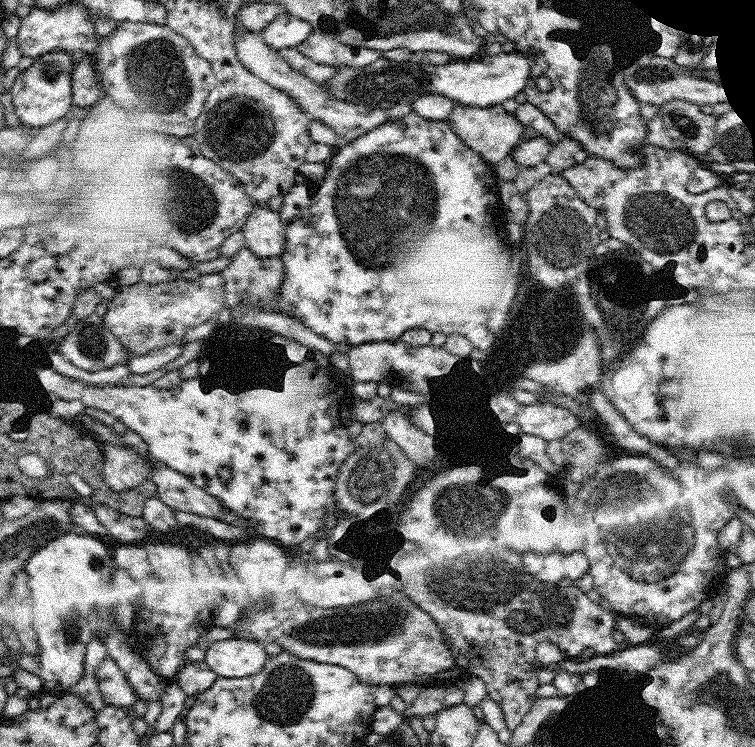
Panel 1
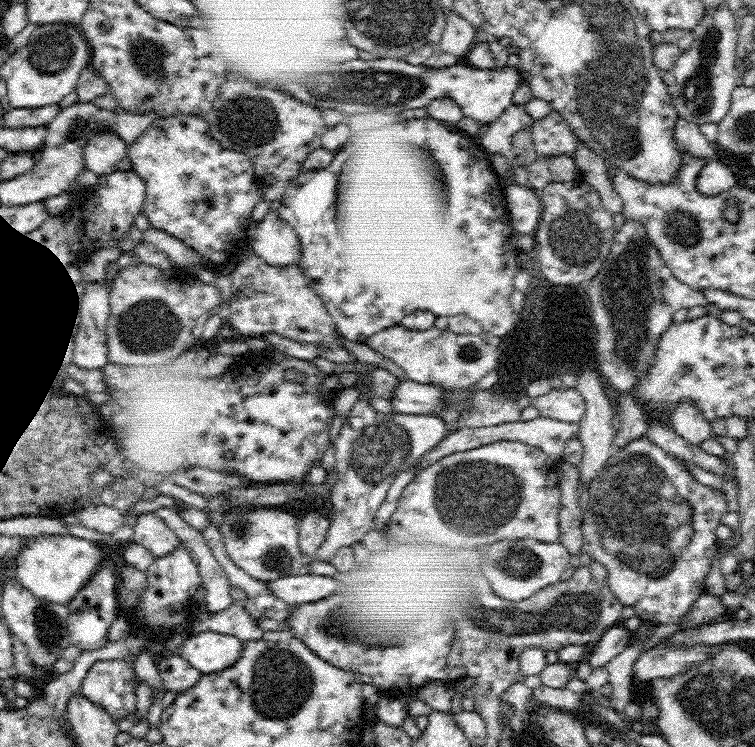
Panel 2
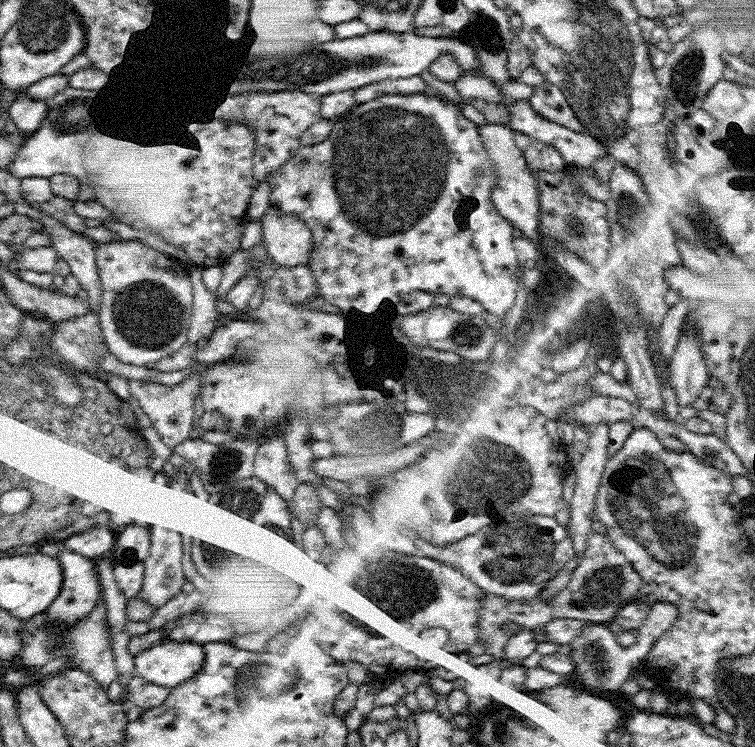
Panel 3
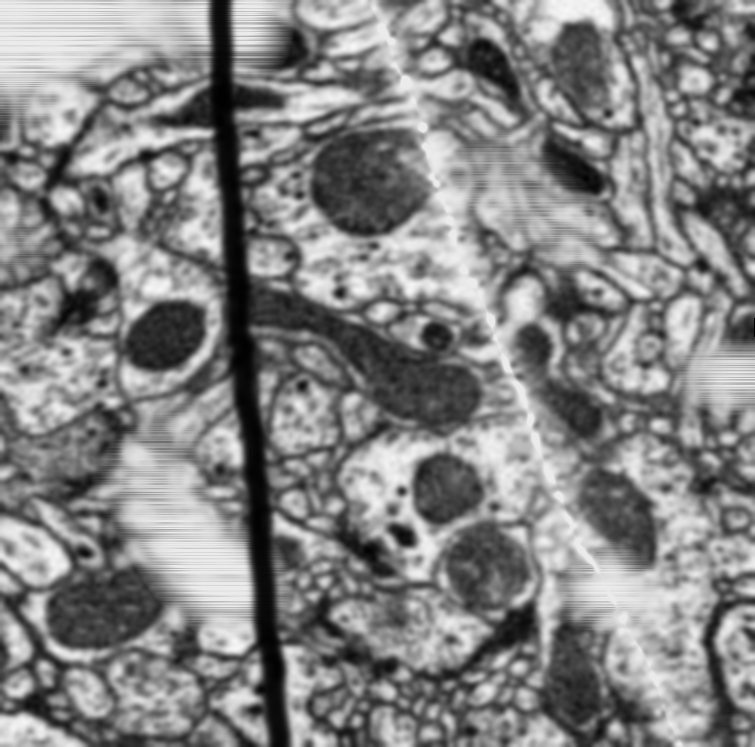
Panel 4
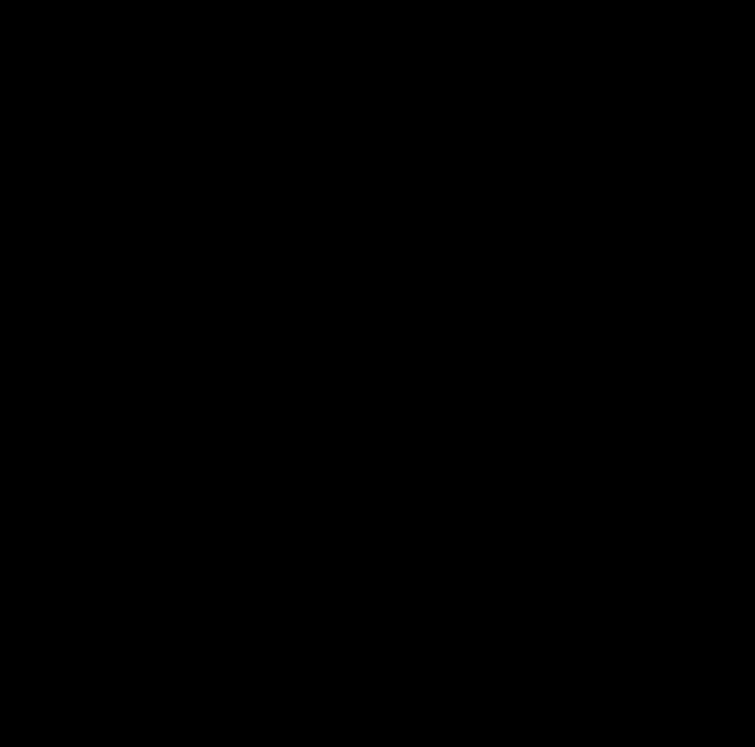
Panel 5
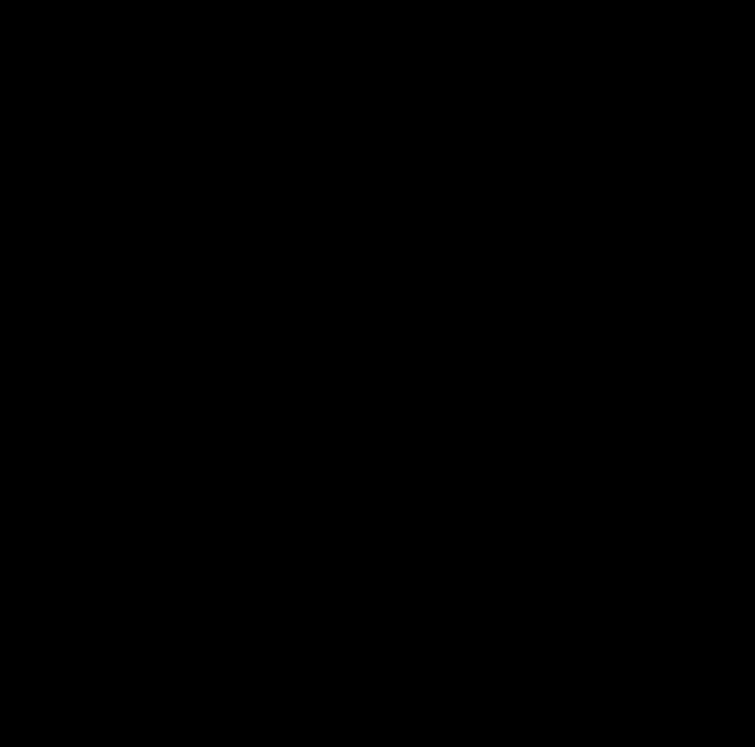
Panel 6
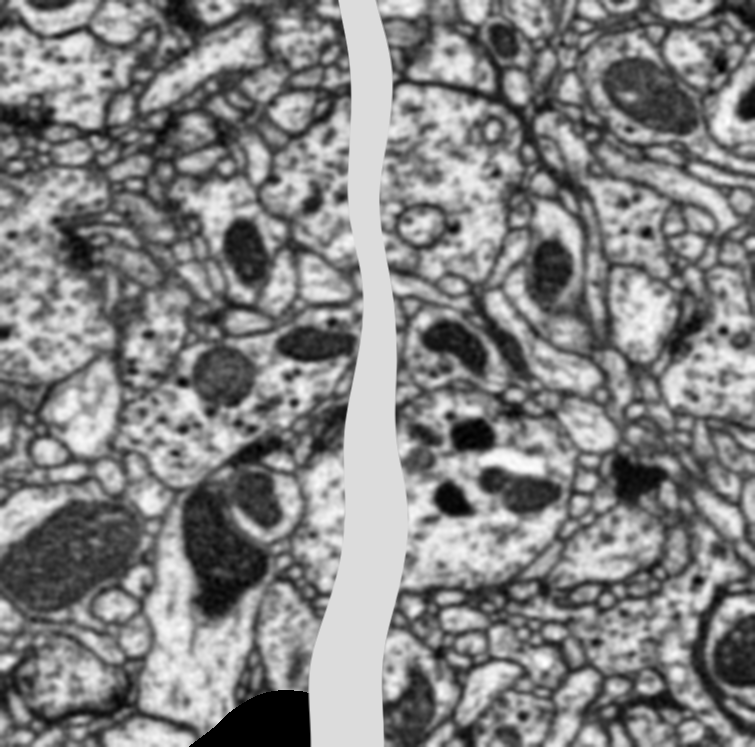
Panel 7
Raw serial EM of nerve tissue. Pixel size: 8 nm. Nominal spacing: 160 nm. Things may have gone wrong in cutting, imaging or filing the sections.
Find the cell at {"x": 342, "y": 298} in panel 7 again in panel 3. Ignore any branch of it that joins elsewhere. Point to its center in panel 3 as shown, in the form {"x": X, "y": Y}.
{"x": 290, "y": 243}

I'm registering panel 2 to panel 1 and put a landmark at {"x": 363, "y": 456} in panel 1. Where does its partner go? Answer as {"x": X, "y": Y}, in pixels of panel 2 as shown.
{"x": 372, "y": 436}

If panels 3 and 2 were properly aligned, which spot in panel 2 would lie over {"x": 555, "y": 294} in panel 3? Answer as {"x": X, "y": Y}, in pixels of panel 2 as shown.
{"x": 555, "y": 302}

